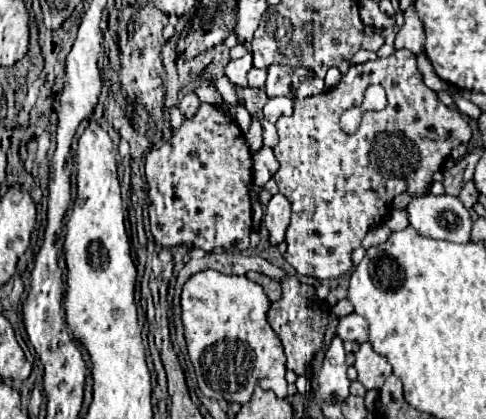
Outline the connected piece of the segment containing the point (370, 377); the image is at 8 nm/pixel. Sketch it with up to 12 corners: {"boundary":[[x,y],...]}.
{"boundary":[[364,342],[356,352],[358,382],[380,390],[392,374],[388,360]]}

